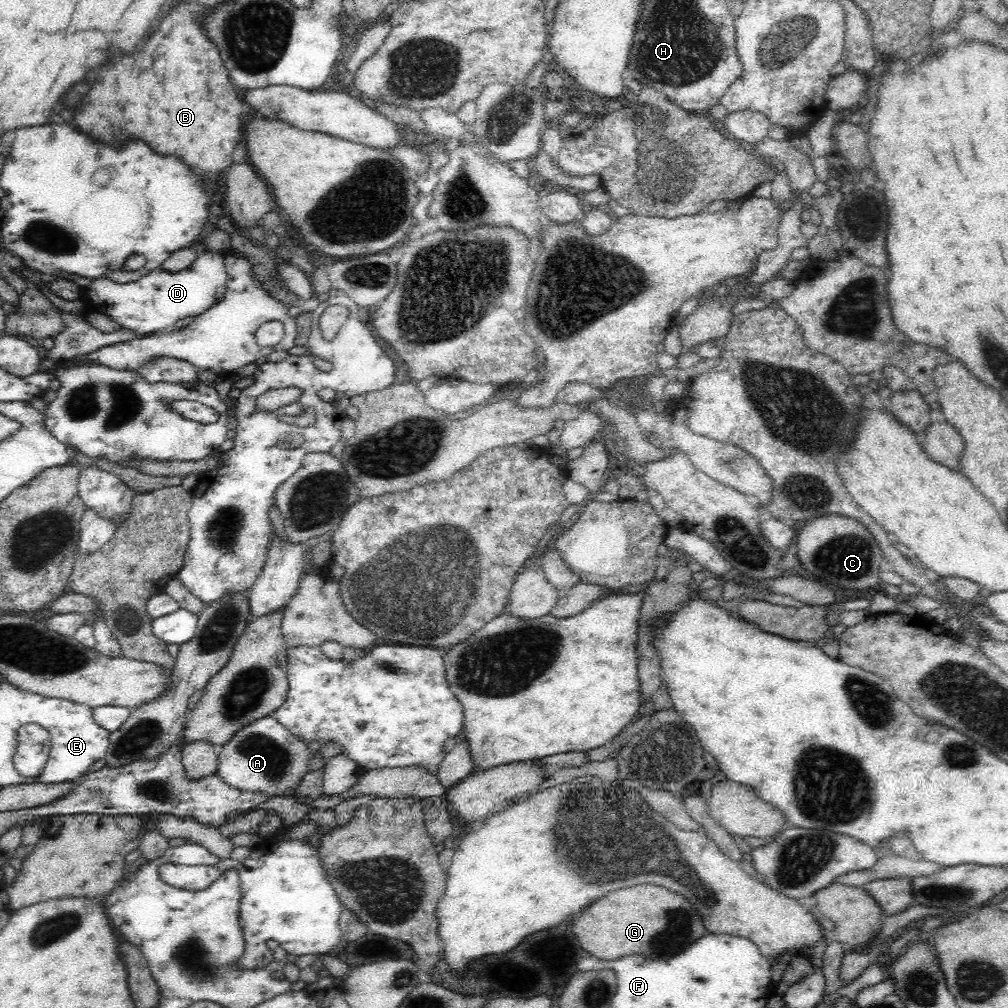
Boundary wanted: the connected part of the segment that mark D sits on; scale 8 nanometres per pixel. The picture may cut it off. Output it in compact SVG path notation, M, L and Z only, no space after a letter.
M210 250L206 251L206 253L204 254L200 252L198 260L196 260L196 262L194 262L194 264L192 264L192 266L190 266L190 268L188 268L187 270L182 270L182 272L170 273L161 270L161 268L158 268L157 270L154 270L154 272L150 272L150 274L144 275L142 278L139 278L138 280L136 280L136 282L129 282L126 284L118 284L117 282L114 282L109 278L100 276L100 278L95 278L94 280L92 280L90 284L83 289L82 300L86 306L85 312L87 312L87 307L94 307L95 312L106 314L106 316L109 316L114 322L118 323L121 326L122 330L130 330L132 334L139 337L154 335L160 332L171 330L174 328L174 324L176 324L177 320L180 320L181 318L188 318L188 316L201 315L203 312L206 312L211 306L214 306L216 303L218 303L218 299L225 296L225 286L227 282L225 258L226 254L215 253Z

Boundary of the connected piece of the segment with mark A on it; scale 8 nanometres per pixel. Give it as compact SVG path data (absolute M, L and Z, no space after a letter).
M272 715L256 719L240 729L217 755L215 773L224 783L242 792L268 795L268 798L294 795L303 776L311 771L308 768L311 759L308 746L289 734Z

